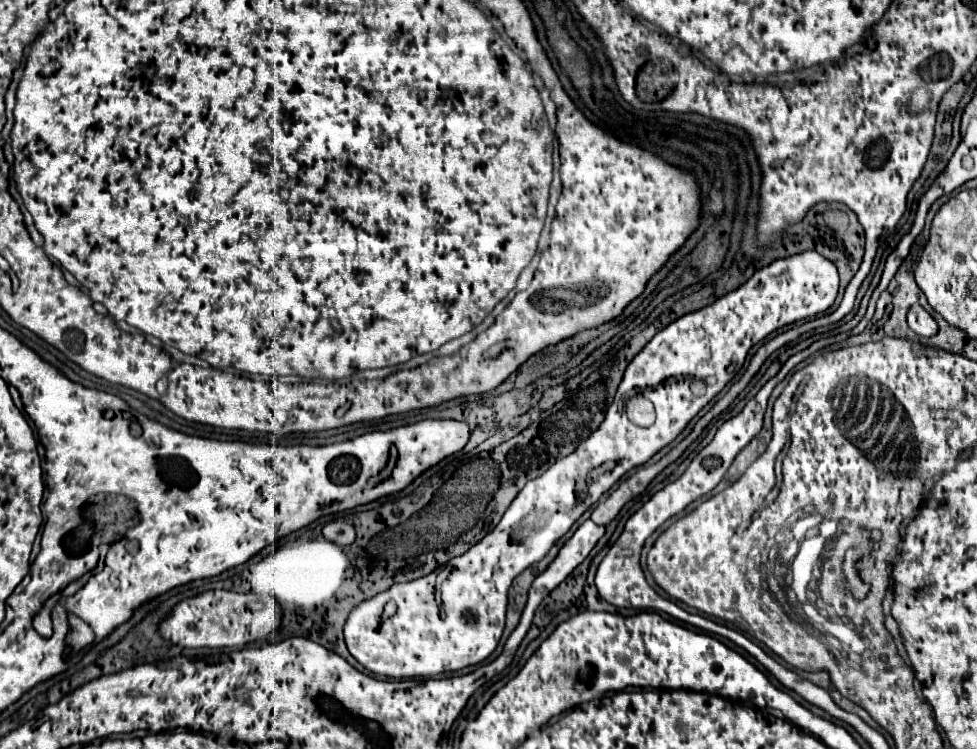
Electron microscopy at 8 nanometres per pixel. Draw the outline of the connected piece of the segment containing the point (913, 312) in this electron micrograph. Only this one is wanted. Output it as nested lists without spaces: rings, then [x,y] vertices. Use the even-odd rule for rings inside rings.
[[[918,303],[908,311],[908,325],[910,325],[910,329],[912,329],[916,335],[920,335],[920,337],[932,337],[932,335],[938,333],[936,321],[934,321],[934,319],[930,317],[930,313],[928,313],[924,307],[920,307]]]

